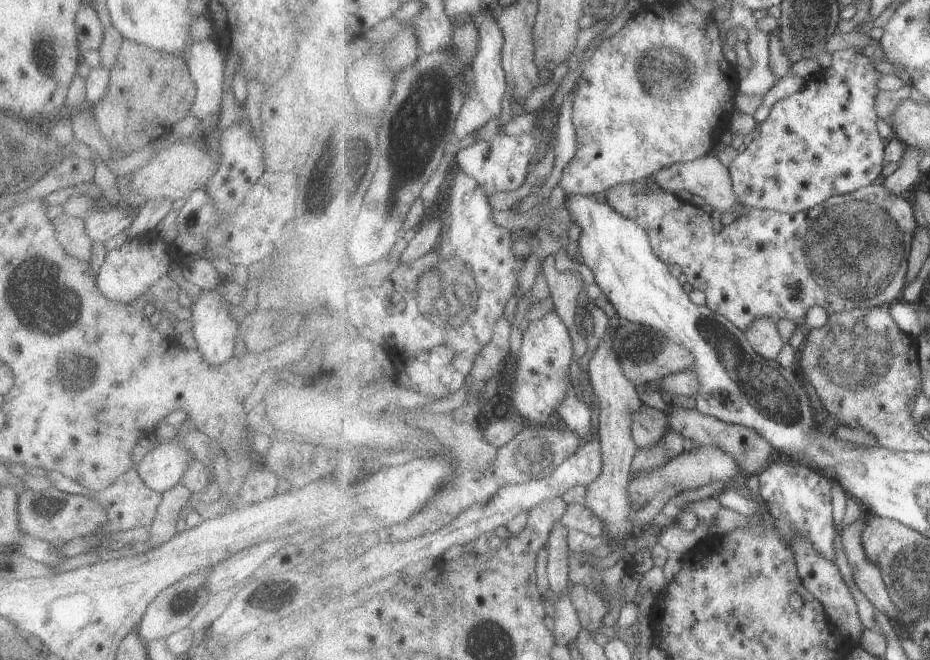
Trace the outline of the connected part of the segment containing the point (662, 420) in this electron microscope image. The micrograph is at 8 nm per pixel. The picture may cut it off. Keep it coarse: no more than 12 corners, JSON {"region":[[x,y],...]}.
{"region":[[647,404],[632,416],[640,449],[672,430],[667,413]]}

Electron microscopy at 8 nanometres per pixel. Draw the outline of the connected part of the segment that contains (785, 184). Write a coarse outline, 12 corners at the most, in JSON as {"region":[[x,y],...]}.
{"region":[[834,53],[729,166],[741,204],[799,213],[878,182],[884,72]]}

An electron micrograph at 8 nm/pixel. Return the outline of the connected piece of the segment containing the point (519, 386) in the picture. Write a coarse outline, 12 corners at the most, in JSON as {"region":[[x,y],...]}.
{"region":[[558,312],[524,332],[514,415],[548,425],[574,388]]}

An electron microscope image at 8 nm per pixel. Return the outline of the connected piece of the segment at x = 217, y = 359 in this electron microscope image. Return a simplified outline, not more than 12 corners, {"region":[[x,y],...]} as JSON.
{"region":[[204,290],[192,306],[194,336],[210,366],[234,354],[228,302]]}

